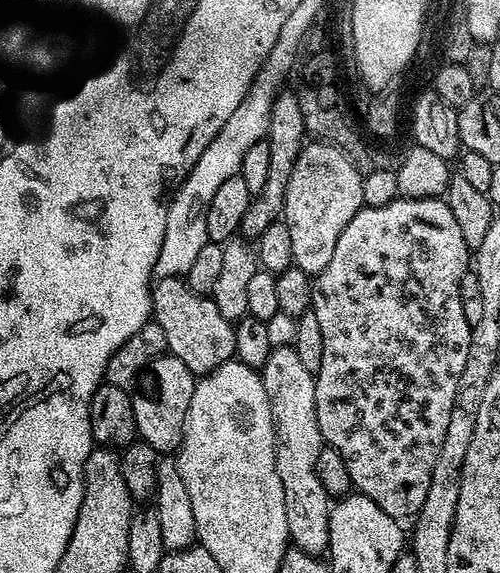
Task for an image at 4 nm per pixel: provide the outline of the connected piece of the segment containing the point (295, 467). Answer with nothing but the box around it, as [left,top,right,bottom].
[262,347,330,556]

